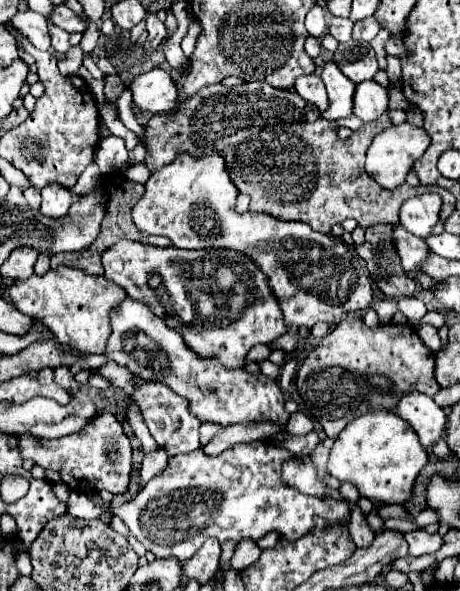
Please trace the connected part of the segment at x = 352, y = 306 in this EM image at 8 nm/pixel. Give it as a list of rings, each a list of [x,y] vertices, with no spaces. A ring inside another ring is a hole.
[[[211,151],[199,157],[193,157],[191,153],[181,153],[175,157],[173,163],[165,165],[163,169],[155,171],[149,181],[145,183],[145,195],[133,209],[133,221],[143,233],[151,235],[163,235],[169,237],[171,243],[179,249],[233,249],[243,255],[247,255],[255,265],[263,271],[273,297],[279,301],[279,309],[283,313],[283,321],[287,325],[287,331],[269,343],[271,349],[281,349],[287,355],[295,355],[299,349],[299,329],[301,327],[313,327],[319,321],[341,321],[347,313],[363,313],[371,307],[373,291],[371,291],[371,277],[367,277],[367,269],[359,265],[359,257],[355,257],[355,251],[347,247],[341,239],[317,233],[309,225],[301,221],[281,221],[269,213],[237,213],[235,201],[237,201],[237,187],[233,185],[225,159],[219,151]],[[291,251],[301,251],[303,259],[297,259],[291,263]]]

